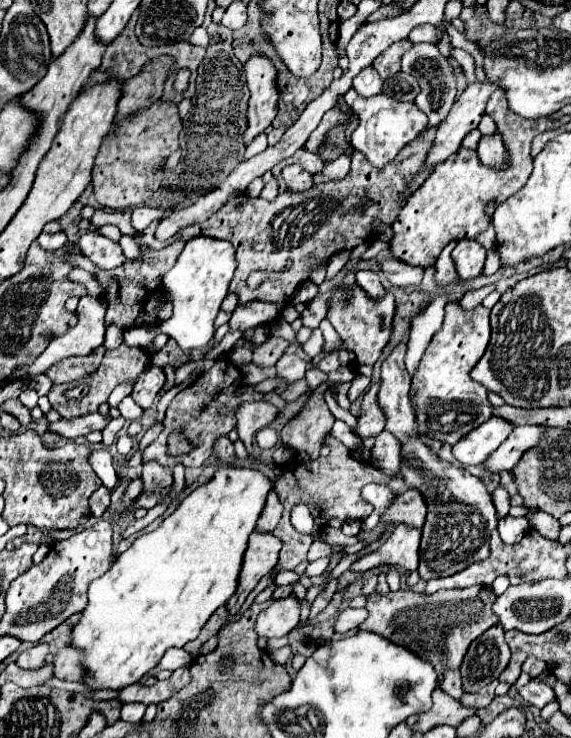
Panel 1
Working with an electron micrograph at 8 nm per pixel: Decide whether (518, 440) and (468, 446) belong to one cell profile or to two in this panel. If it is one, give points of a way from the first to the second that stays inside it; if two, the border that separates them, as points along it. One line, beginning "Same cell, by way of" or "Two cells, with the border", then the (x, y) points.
Two cells, with the border (484, 464), (484, 462), (493, 453), (495, 453), (495, 451), (499, 449), (499, 447), (506, 441), (506, 438), (512, 433), (514, 426)

